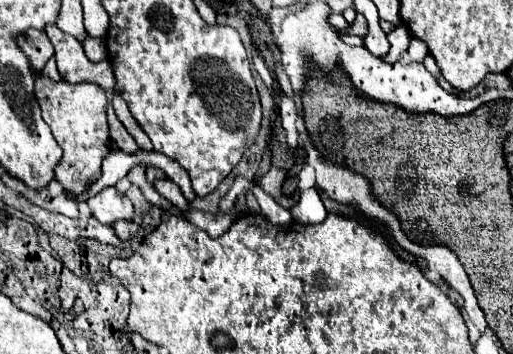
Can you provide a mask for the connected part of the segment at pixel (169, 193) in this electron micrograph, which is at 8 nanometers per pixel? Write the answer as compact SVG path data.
M158 179L158 181L154 183L154 187L156 187L156 191L158 191L162 197L166 197L168 201L172 201L172 203L174 203L176 207L180 207L182 211L190 207L190 203L186 201L186 197L180 193L180 187L176 187L172 181L168 181L168 179Z

